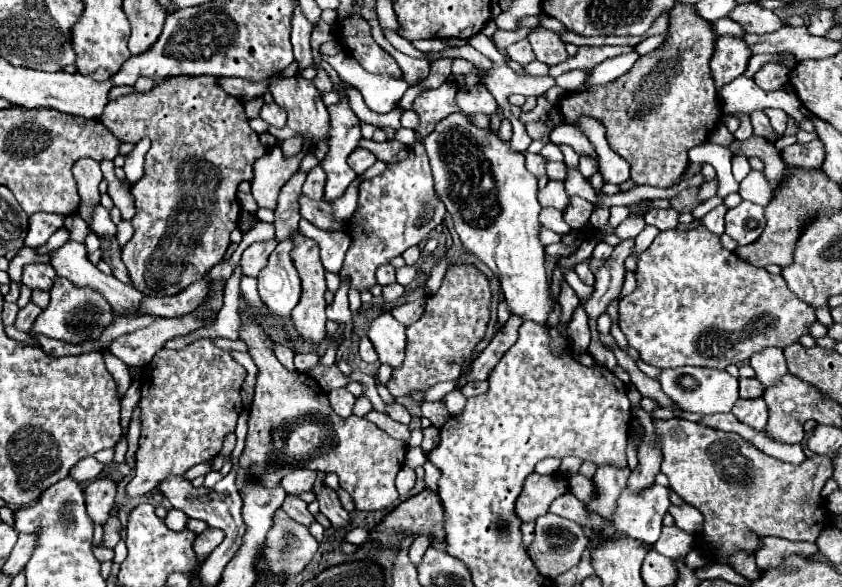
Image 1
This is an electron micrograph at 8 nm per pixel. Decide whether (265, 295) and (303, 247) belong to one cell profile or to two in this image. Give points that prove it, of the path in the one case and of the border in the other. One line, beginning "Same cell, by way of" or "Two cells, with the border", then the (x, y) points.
Two cells, with the border (290, 238), (294, 244), (294, 248), (291, 248), (290, 251), (291, 262), (301, 279), (302, 290), (300, 300), (291, 312), (291, 317)

